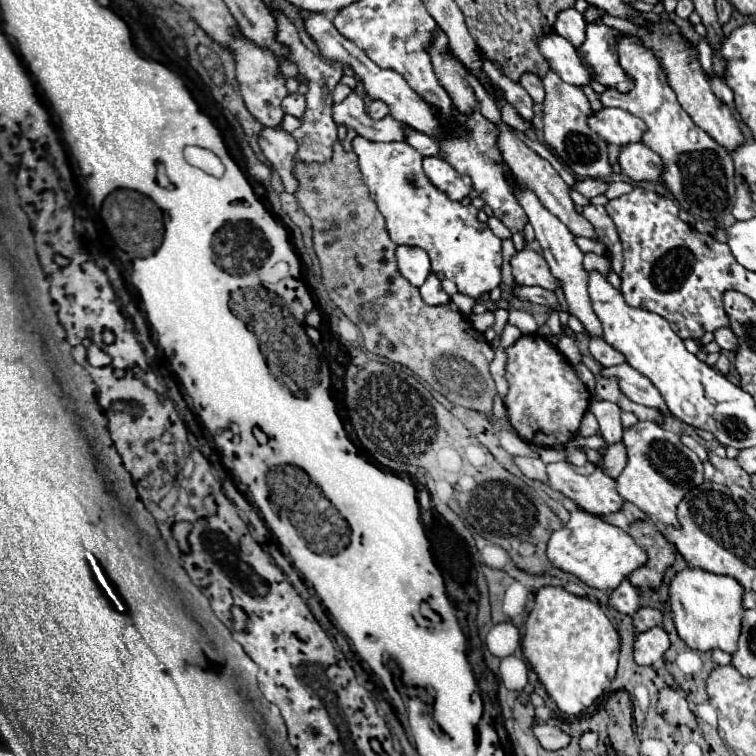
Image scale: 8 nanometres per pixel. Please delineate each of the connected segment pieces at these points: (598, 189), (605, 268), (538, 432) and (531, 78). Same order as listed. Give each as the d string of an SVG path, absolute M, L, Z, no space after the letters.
M585 179L585 181L579 181L577 183L577 191L587 197L587 199L593 199L597 195L603 195L607 191L607 183L603 179Z
M587 253L587 255L585 255L585 259L583 259L583 269L585 269L587 273L597 271L597 273L601 273L603 277L609 277L609 273L611 273L611 261L609 261L609 259L605 259L603 255Z
M523 335L507 349L505 379L509 391L503 399L507 407L507 421L517 435L539 447L563 449L569 439L579 433L581 419L589 409L591 393L577 377L569 359L545 337Z
M525 73L519 83L521 83L521 87L531 95L531 99L533 99L537 105L543 105L543 95L545 95L545 91L543 91L543 83L541 83L541 79L539 79L537 75Z

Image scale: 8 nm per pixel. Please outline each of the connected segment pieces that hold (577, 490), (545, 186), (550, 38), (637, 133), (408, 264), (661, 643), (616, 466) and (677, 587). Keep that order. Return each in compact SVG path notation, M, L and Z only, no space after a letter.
M561 461L547 465L551 489L569 497L581 511L591 515L611 515L623 509L623 499L617 495L615 479L595 469L593 475L579 475L575 469Z
M495 123L495 127L499 127L499 151L503 151L503 159L507 159L507 165L511 167L511 171L515 171L515 177L519 181L523 181L537 197L539 201L557 217L561 219L561 223L565 223L569 227L569 231L575 237L587 237L587 239L595 239L595 229L593 225L575 211L575 205L569 197L569 187L565 185L565 181L559 177L559 173L551 167L549 161L545 161L543 157L539 157L531 147L525 145L525 141L509 127L503 123Z
M555 31L539 41L539 51L565 83L575 87L587 87L591 83L591 73L583 67L575 47Z
M605 107L603 111L593 113L593 117L589 119L589 127L607 143L615 143L621 147L627 143L639 143L643 131L647 131L647 127L643 127L643 123L639 123L639 119L635 119L631 113L613 107Z
M397 247L397 263L401 275L415 287L421 287L431 273L429 255L419 247Z
M653 627L645 633L639 633L637 641L635 641L635 663L653 665L655 661L665 657L669 647L671 647L671 643L669 643L669 637L663 627Z
M615 443L615 445L607 447L603 461L605 461L607 473L611 477L617 477L623 471L623 467L627 465L627 449L623 447L623 443Z
M701 569L677 573L669 585L669 599L679 637L695 651L707 653L721 649L733 655L743 625L743 595L741 583L727 575L713 575Z

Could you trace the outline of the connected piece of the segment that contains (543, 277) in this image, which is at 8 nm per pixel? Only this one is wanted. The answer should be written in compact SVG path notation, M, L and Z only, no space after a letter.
M531 249L519 251L511 259L511 269L513 269L513 277L519 285L525 285L525 287L537 285L537 287L543 287L549 291L559 289L559 279L555 279L555 275L551 275L547 261L537 251L531 251Z

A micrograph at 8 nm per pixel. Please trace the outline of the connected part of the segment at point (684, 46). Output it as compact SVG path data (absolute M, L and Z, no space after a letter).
M609 16L599 18L593 23L603 23L615 29L623 29L623 31L627 31L627 33L639 35L639 37L643 39L643 43L645 43L647 47L651 47L651 49L659 55L661 65L663 65L663 69L665 69L665 73L667 73L667 81L669 81L669 85L673 87L673 91L675 91L677 101L681 103L681 107L683 107L683 109L689 113L689 117L693 119L693 123L695 123L697 127L701 127L705 133L709 133L719 145L723 145L723 147L729 149L729 151L735 149L735 147L739 147L741 143L745 143L745 139L743 139L743 135L741 135L741 131L739 131L739 125L737 125L737 121L733 119L729 107L727 107L725 103L721 103L721 101L713 95L711 85L709 85L707 77L703 75L703 69L701 69L701 65L699 65L699 53L697 53L697 49L695 49L689 41L685 41L685 39L681 37L679 29L677 29L673 23L653 23L649 29L639 29L639 27L631 25L631 21Z

